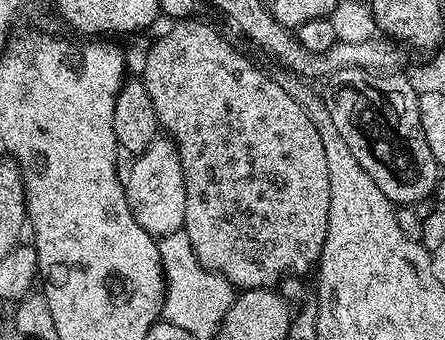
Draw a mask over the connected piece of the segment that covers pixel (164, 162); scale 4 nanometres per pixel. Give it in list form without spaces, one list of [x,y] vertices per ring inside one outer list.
[[[157,138],[150,142],[145,152],[139,153],[123,181],[124,193],[130,210],[149,235],[155,238],[169,236],[172,232],[181,231],[186,214],[186,186],[184,185],[185,167],[180,160],[180,151],[171,138]]]

